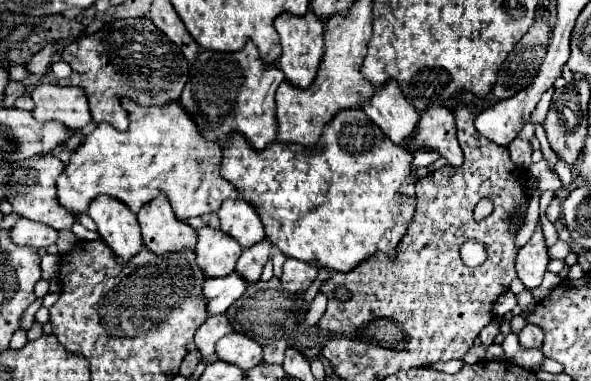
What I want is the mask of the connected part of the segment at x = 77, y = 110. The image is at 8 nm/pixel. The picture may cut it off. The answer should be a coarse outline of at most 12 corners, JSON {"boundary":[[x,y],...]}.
{"boundary":[[38,84],[30,96],[38,122],[76,132],[92,120],[78,86]]}

